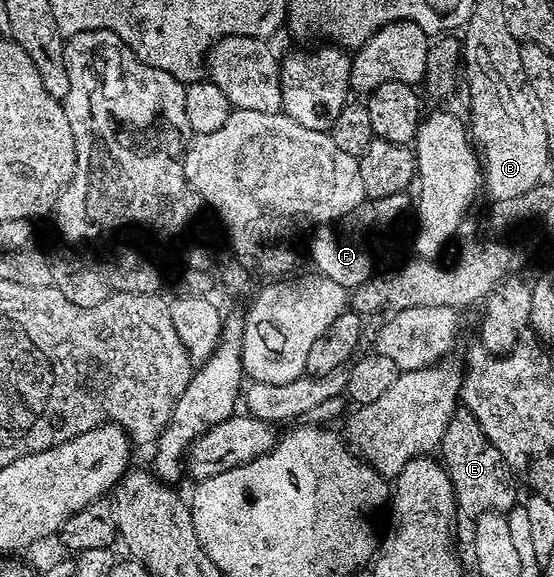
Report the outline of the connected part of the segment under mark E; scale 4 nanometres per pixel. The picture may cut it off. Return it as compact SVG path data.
M458 407L453 413L438 451L453 485L455 506L468 519L488 512L509 511L517 504L511 466L484 435L476 417L465 407Z

